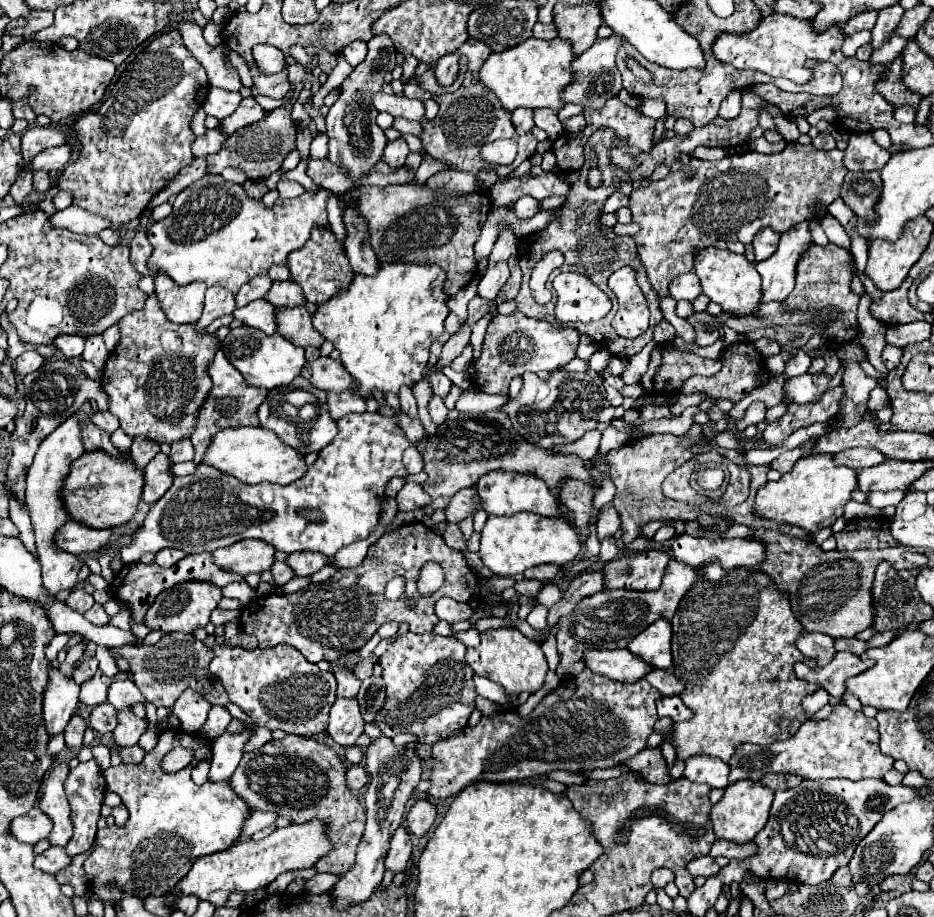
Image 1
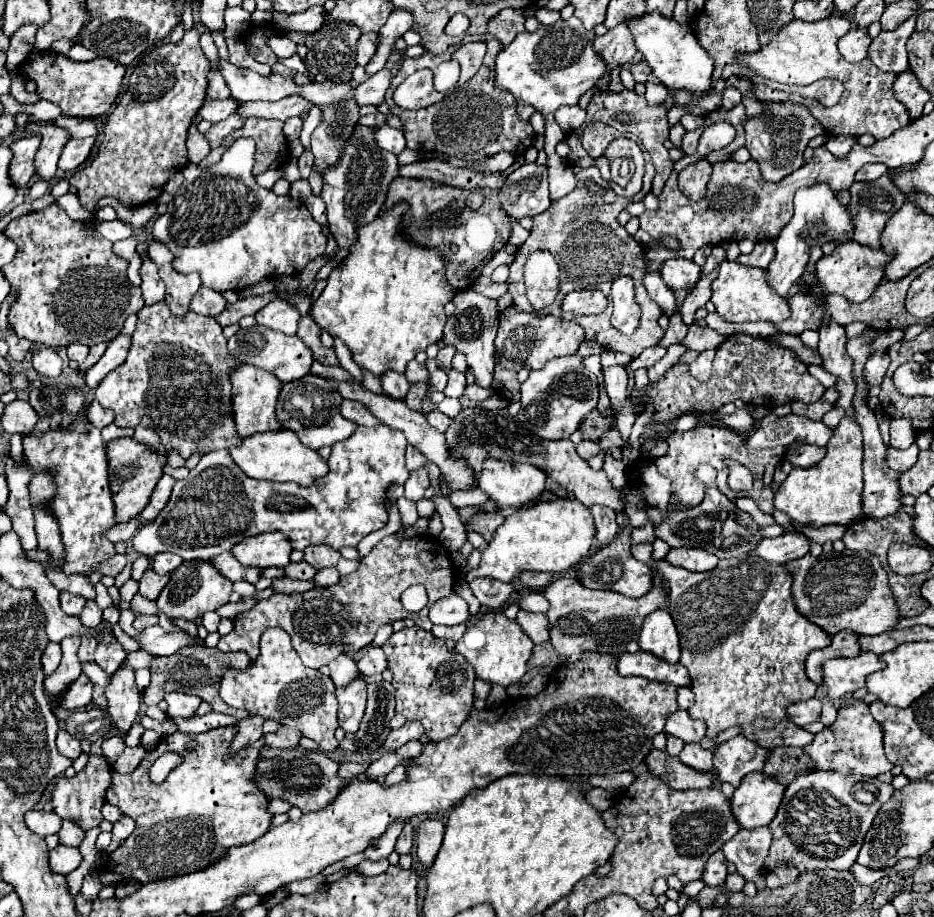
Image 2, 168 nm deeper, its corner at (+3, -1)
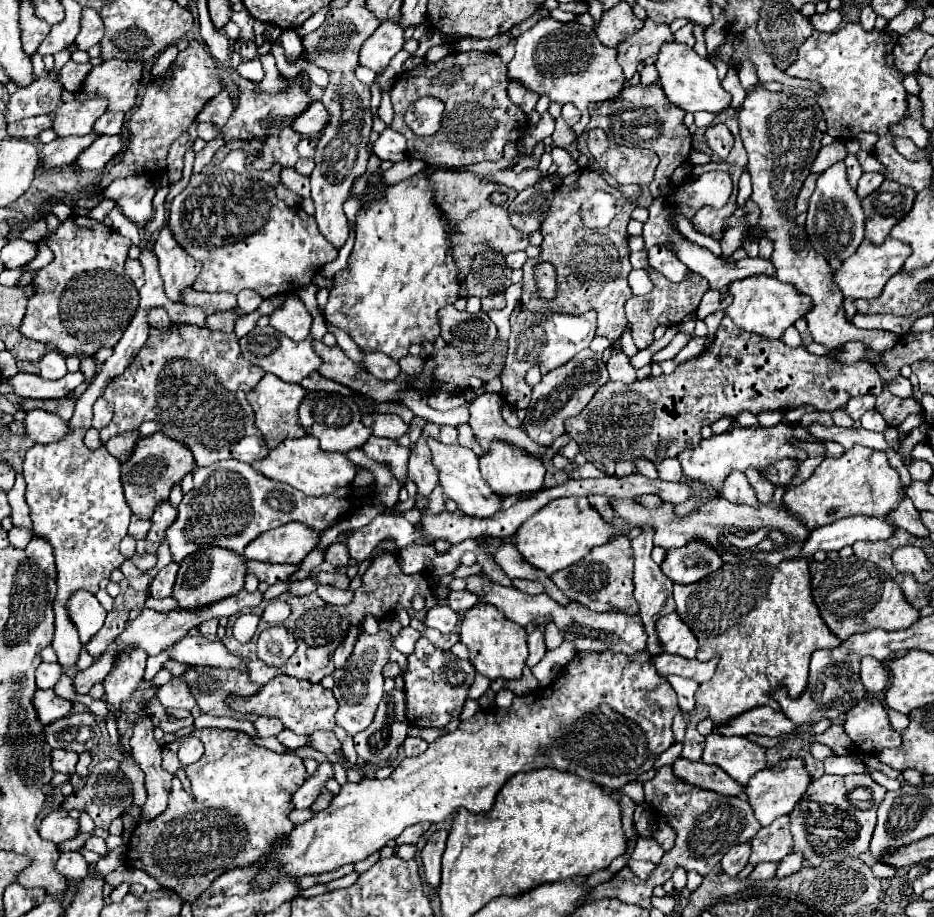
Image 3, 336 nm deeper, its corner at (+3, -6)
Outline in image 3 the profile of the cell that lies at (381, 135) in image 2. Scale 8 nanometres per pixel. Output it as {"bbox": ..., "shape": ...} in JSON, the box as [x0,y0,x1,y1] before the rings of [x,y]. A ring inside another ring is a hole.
{"bbox":[373,126,407,162],"shape":[[[389,126],[379,134],[379,138],[373,142],[373,154],[379,156],[381,160],[391,160],[391,162],[399,162],[407,156],[407,144],[405,138],[391,130]]]}

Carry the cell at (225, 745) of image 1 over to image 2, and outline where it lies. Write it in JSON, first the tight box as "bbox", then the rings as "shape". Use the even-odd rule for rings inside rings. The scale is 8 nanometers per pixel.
{"bbox":[231,715,265,751],"shape":[[[251,715],[247,719],[241,719],[239,725],[237,725],[239,733],[235,737],[235,745],[231,745],[231,751],[235,751],[237,747],[243,747],[243,745],[249,745],[251,741],[257,741],[263,735],[263,731],[261,731],[263,723],[265,723],[265,719],[255,717],[255,715]]]}

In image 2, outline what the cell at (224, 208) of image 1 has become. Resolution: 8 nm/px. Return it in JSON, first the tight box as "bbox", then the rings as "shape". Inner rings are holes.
{"bbox":[153,137,327,291],"shape":[[[241,137],[223,153],[219,163],[207,169],[187,163],[181,171],[185,181],[173,201],[167,205],[167,213],[153,221],[153,239],[163,241],[169,249],[184,249],[181,256],[175,257],[174,269],[183,274],[199,273],[202,285],[213,291],[241,291],[253,283],[259,283],[261,279],[301,273],[309,261],[325,253],[327,237],[323,235],[321,225],[315,223],[307,211],[305,203],[295,201],[289,195],[279,197],[273,191],[259,187],[251,173],[253,159],[245,159],[247,155],[255,155],[255,141]]]}

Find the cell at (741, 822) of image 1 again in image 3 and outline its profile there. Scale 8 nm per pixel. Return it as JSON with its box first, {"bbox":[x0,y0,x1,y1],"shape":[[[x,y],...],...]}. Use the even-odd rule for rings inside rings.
{"bbox":[745,758,811,826],"shape":[[[801,758],[781,760],[777,766],[769,768],[769,770],[765,768],[765,770],[761,770],[761,772],[757,772],[757,774],[749,780],[749,784],[747,784],[747,788],[745,788],[745,794],[747,794],[747,798],[749,798],[747,802],[749,802],[749,806],[751,806],[757,822],[759,822],[761,826],[767,826],[767,824],[771,824],[775,818],[779,818],[779,816],[783,816],[783,814],[789,814],[789,812],[795,808],[797,800],[799,800],[799,798],[803,796],[803,792],[807,790],[809,782],[811,782],[811,778],[809,778],[809,774],[805,772],[805,766],[803,766],[803,760],[801,760]]]}

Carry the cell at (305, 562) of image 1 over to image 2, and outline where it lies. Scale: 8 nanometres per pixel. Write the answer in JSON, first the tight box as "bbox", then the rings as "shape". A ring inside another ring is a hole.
{"bbox":[305,545,341,569],"shape":[[[311,545],[311,547],[305,549],[305,561],[311,563],[311,565],[315,565],[317,569],[335,567],[339,559],[341,559],[339,551],[335,551],[329,545]]]}

